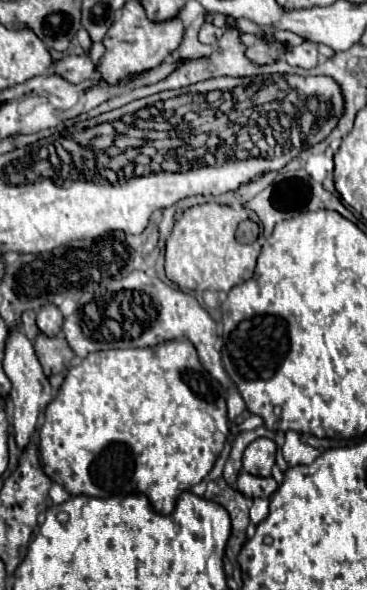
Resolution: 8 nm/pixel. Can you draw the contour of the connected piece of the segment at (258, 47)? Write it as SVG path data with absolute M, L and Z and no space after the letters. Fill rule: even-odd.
M240 33L240 41L246 47L246 57L256 65L270 65L284 57L286 43L280 43L274 37L264 35L252 35L252 33Z

